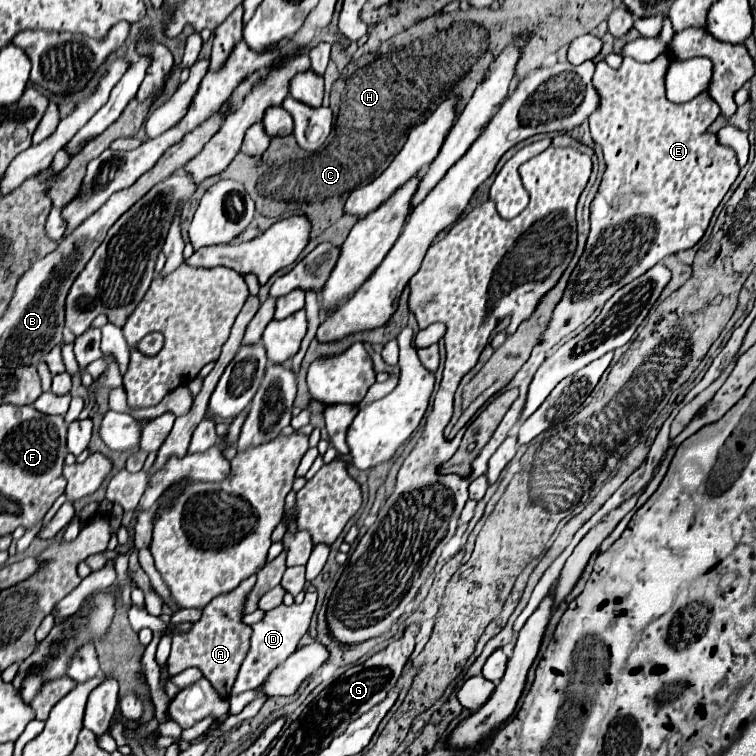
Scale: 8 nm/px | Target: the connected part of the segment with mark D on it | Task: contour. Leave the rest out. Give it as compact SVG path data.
M307 592L305 596L307 596L307 600L303 600L303 604L293 604L293 606L281 604L281 606L269 610L261 622L253 624L251 648L249 648L247 658L241 664L241 670L238 672L230 694L238 695L259 687L271 674L271 668L285 662L297 650L297 644L299 644L301 636L307 632L311 616L315 612L315 604L317 604L317 592Z

